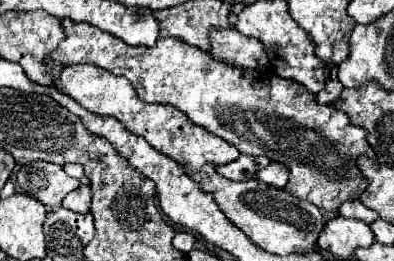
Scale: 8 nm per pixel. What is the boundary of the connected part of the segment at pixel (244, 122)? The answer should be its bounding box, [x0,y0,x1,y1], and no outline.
[47,19,373,211]

